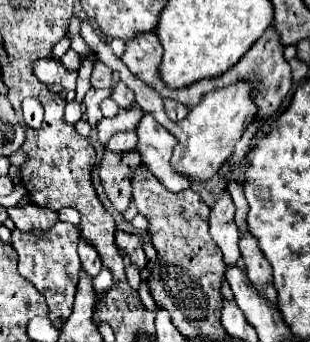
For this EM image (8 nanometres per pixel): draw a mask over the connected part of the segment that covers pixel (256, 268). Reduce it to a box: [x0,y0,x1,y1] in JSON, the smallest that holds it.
[240,231,276,303]

